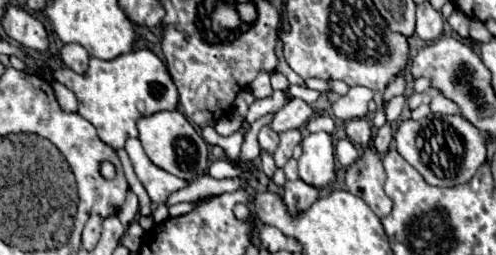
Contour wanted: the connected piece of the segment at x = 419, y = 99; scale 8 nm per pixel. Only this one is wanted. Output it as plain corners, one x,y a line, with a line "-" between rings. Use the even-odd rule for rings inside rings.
427,89
427,91
423,91
423,93
413,93
411,97
409,97
409,109
413,111
413,109
417,109
419,105
429,105
429,101
433,99
437,95
437,91
435,89

